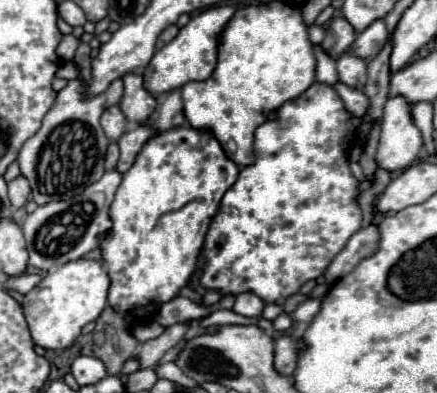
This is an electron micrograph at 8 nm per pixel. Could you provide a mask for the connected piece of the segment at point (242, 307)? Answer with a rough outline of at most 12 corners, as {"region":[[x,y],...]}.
{"region":[[253,292],[237,296],[233,312],[261,316],[265,302]]}

